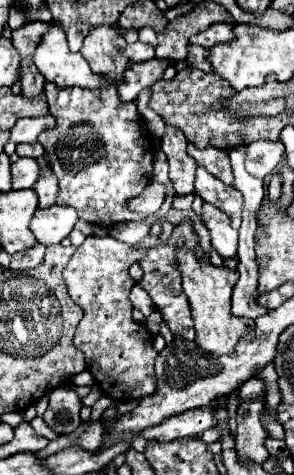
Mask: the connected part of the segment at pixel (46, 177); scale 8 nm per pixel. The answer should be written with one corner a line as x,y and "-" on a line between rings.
39,157
37,163
39,163
39,179
37,179
33,189
39,195
39,207
45,209
45,207
51,207
55,203
59,187
57,187
57,179
55,179
55,173
51,171
49,163
43,157

